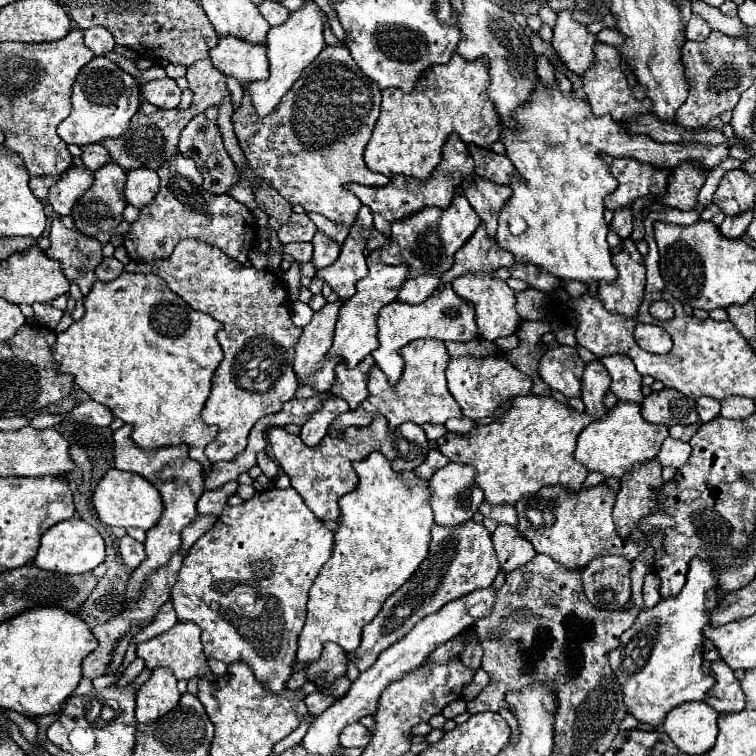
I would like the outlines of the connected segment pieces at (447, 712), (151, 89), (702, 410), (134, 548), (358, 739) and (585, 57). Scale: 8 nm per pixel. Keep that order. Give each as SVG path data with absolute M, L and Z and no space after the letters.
M456 700L456 702L448 704L448 706L442 710L442 716L444 716L444 718L454 718L454 716L458 716L458 714L462 714L462 712L466 712L466 702L464 702L464 700Z
M162 78L162 80L152 80L144 84L144 98L158 106L158 108L176 108L180 104L182 90L176 86L172 78Z
M702 396L696 400L696 408L698 408L698 416L702 422L710 422L714 420L718 414L720 414L720 402L716 400L710 400L708 396Z
M126 534L124 538L120 538L120 556L122 556L124 564L134 570L134 568L138 568L140 562L146 558L146 554L144 554L144 544L138 542L138 540L134 540L134 538L130 538L130 536Z
M354 722L340 732L340 744L344 748L364 748L370 742L370 736L370 730L366 730L360 722Z
M564 10L558 12L556 26L554 26L552 46L554 46L554 50L558 52L558 56L560 56L560 60L562 60L564 66L568 66L574 74L582 74L582 72L586 72L586 70L590 68L590 64L594 62L594 56L592 56L592 54L594 54L594 50L592 50L594 44L596 44L596 34L588 32L584 24L576 22L576 20L572 18L570 12L564 12Z

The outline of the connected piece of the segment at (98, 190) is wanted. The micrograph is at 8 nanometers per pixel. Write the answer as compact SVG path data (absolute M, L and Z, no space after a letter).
M114 162L102 166L102 168L98 168L94 172L94 182L92 182L90 190L82 196L82 200L78 200L78 204L72 210L72 218L76 222L76 228L82 234L96 236L98 232L112 230L112 228L116 228L122 222L122 210L126 208L124 182L126 182L126 172Z

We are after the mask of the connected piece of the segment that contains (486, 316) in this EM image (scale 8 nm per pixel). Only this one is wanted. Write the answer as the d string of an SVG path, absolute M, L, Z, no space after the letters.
M492 272L488 274L464 274L452 280L452 288L454 292L464 298L470 300L476 306L476 326L478 326L478 334L486 340L496 340L502 336L510 336L516 332L518 326L518 314L516 314L516 298L514 298L514 290L508 288L506 280L496 278Z

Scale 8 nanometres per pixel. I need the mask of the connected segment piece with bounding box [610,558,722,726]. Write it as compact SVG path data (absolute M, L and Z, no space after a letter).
M692 558L680 594L638 614L636 622L622 634L622 644L610 652L610 666L622 686L628 714L640 722L662 726L664 716L678 704L706 698L714 678L702 670L706 640L702 628L710 626L710 614L720 604L714 566L708 560Z

